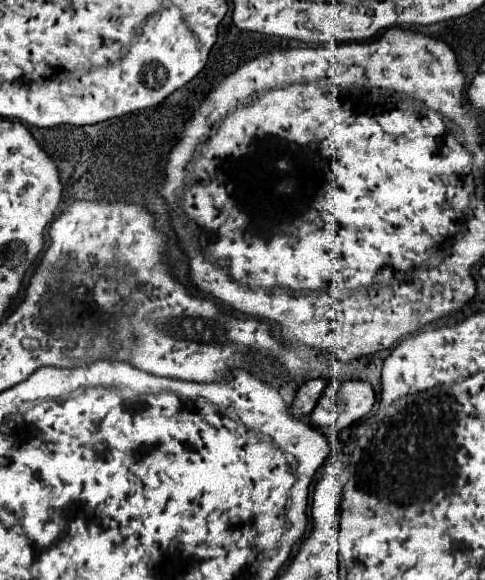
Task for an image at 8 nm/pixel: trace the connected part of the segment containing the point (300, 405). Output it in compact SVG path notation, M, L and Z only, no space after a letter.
M313 379L313 381L307 381L295 395L295 401L291 405L291 413L295 417L307 417L313 407L317 405L317 401L321 399L321 395L325 393L329 385L329 379Z

